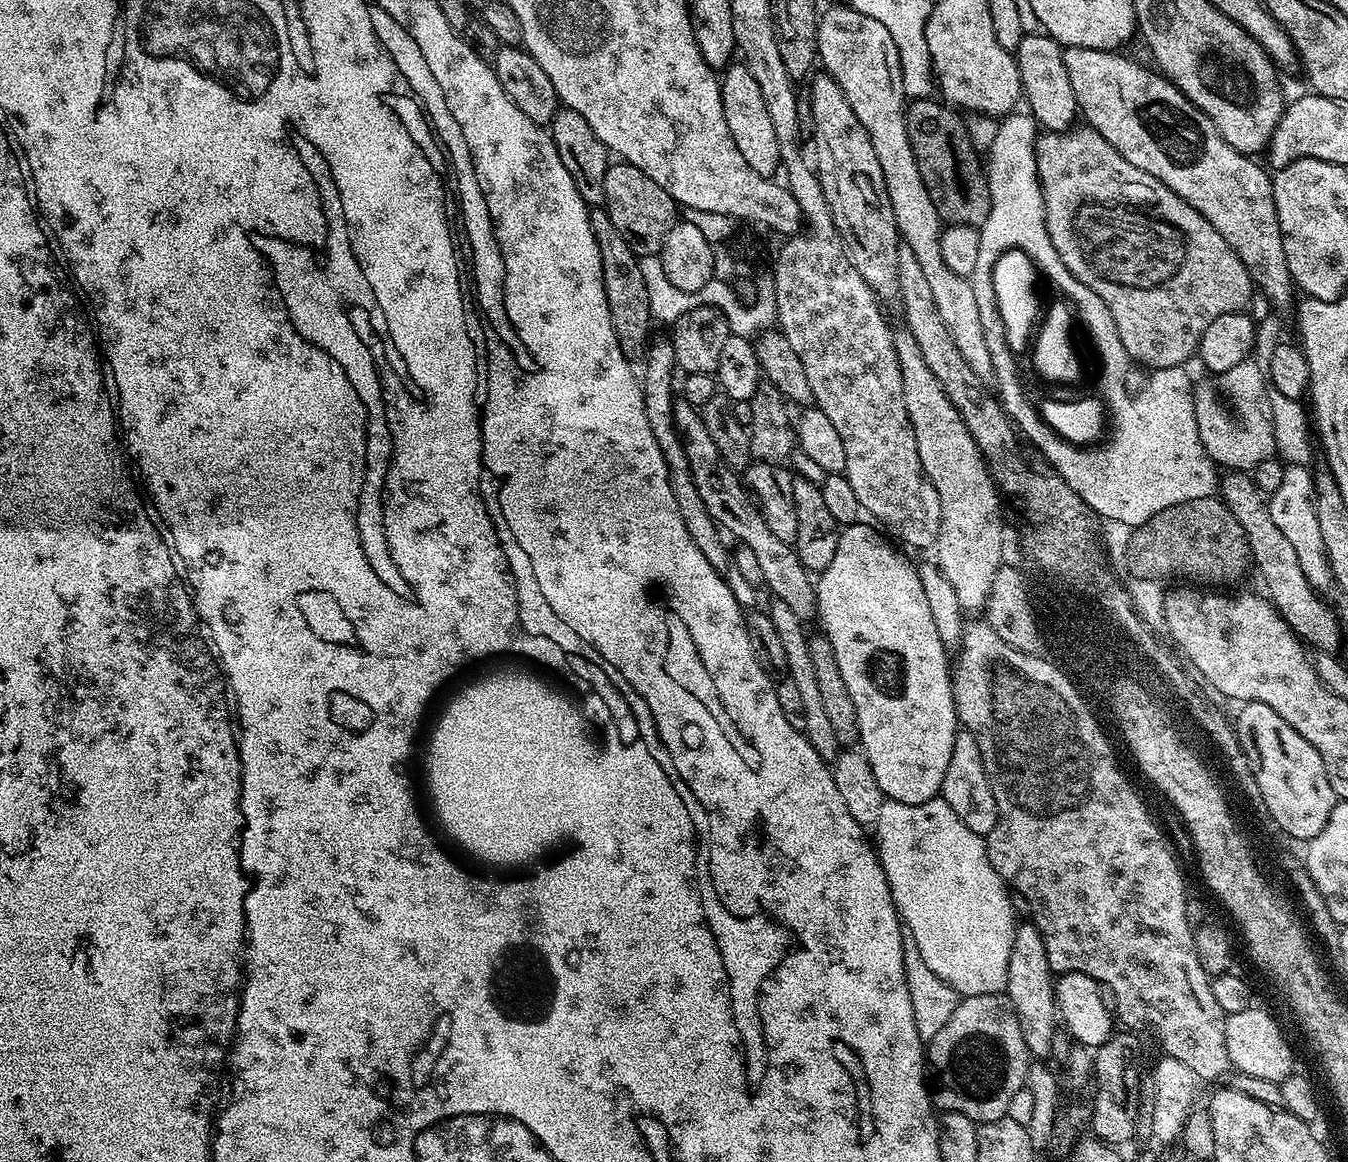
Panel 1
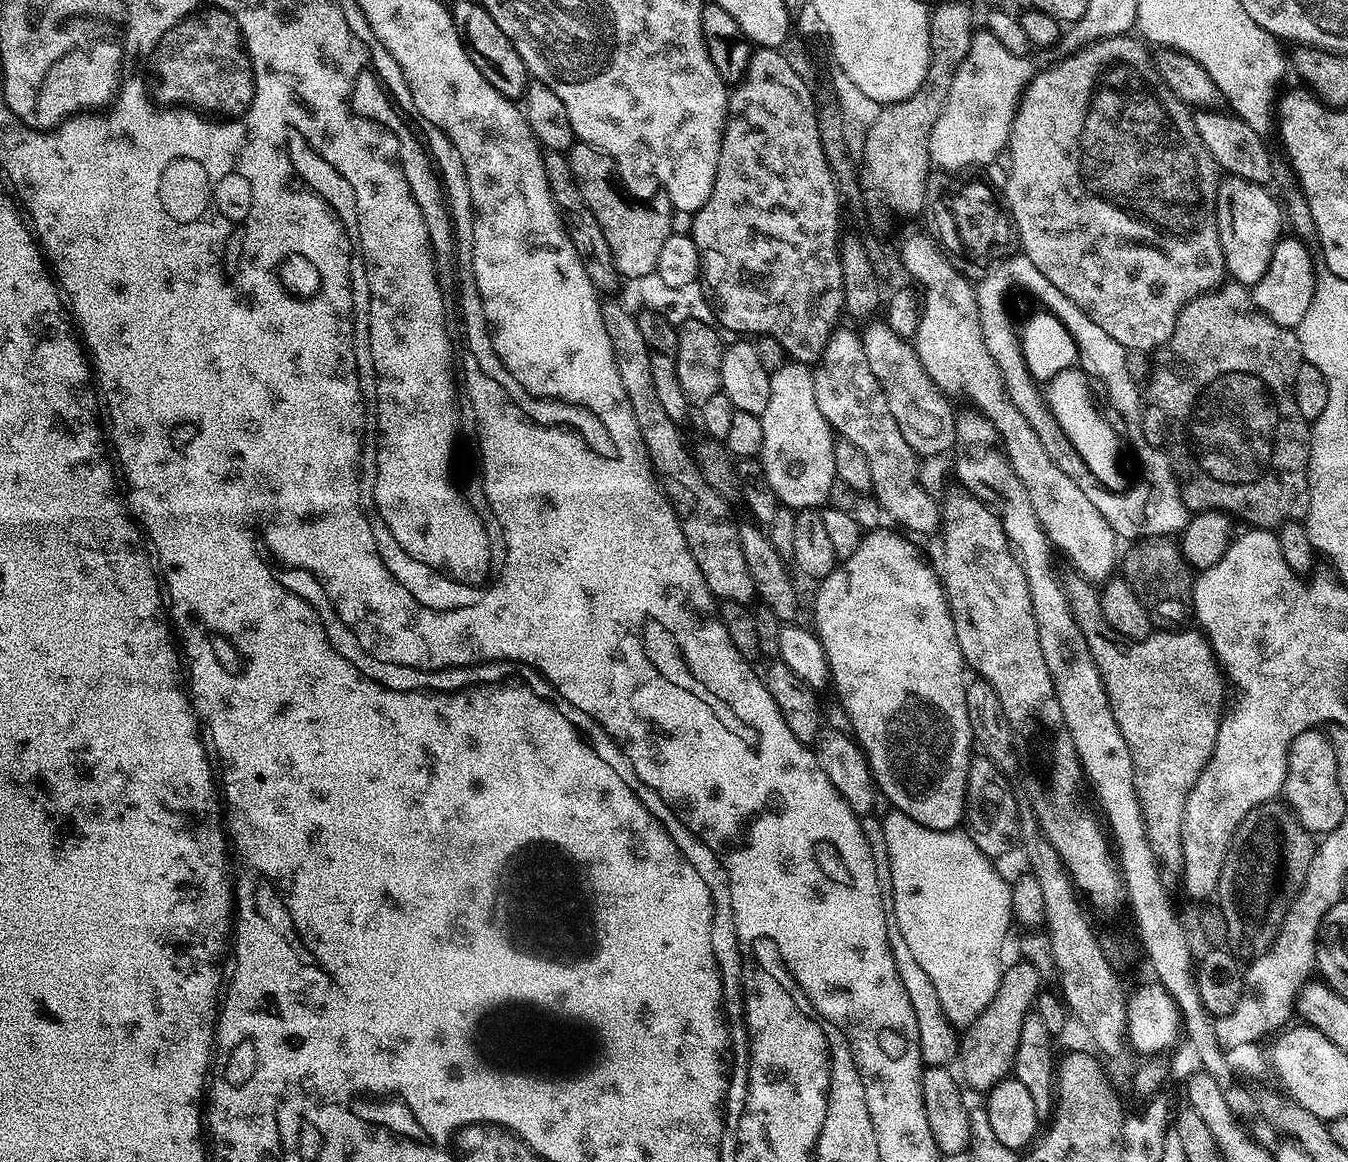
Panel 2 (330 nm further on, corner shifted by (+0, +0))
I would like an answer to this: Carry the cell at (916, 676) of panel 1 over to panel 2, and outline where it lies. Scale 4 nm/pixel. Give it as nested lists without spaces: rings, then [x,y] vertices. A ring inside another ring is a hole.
[[[887,527],[878,529],[877,532],[865,532],[858,550],[850,554],[850,558],[839,561],[836,569],[827,578],[819,581],[816,592],[816,624],[814,631],[822,642],[822,650],[826,650],[828,659],[828,670],[830,673],[830,684],[840,695],[840,704],[852,723],[851,735],[857,744],[864,749],[864,757],[872,767],[872,778],[876,782],[879,795],[889,800],[895,811],[914,818],[922,826],[930,830],[942,830],[951,832],[961,827],[964,820],[964,799],[966,798],[966,778],[968,767],[974,759],[974,741],[972,738],[972,727],[970,726],[970,714],[966,710],[966,665],[964,655],[958,646],[958,634],[954,626],[952,608],[948,604],[948,597],[944,594],[944,585],[941,577],[936,576],[928,569],[926,561],[920,557],[920,552],[907,540],[907,535],[899,531],[888,532]]]

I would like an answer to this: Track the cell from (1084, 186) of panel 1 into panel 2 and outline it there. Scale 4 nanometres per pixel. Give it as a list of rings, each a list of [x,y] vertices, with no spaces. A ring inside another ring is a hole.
[[[1127,34],[1123,36],[1106,37],[1104,40],[1096,40],[1079,49],[1072,56],[1049,63],[1049,68],[1044,68],[1035,73],[1029,81],[1020,97],[1019,104],[1015,110],[1015,116],[1009,130],[1009,138],[1006,147],[1006,155],[1008,154],[1008,181],[1004,184],[1004,196],[1007,211],[1010,213],[1010,219],[1014,225],[1015,235],[1018,237],[1018,244],[1021,244],[1023,255],[1030,258],[1030,262],[1034,262],[1034,266],[1038,266],[1038,270],[1042,270],[1042,274],[1046,274],[1046,278],[1050,278],[1050,282],[1054,282],[1054,286],[1058,286],[1058,290],[1062,290],[1062,294],[1066,294],[1066,298],[1070,298],[1070,302],[1074,302],[1080,309],[1087,314],[1094,322],[1098,322],[1098,326],[1102,326],[1102,330],[1106,330],[1106,334],[1110,334],[1110,338],[1114,338],[1114,342],[1118,342],[1127,349],[1129,353],[1148,352],[1155,353],[1157,348],[1164,347],[1167,344],[1170,334],[1174,334],[1174,326],[1176,325],[1176,315],[1196,296],[1200,296],[1203,292],[1211,291],[1217,287],[1225,279],[1226,269],[1224,267],[1224,255],[1222,254],[1222,242],[1218,238],[1218,222],[1216,221],[1216,195],[1220,189],[1222,179],[1222,170],[1214,162],[1214,158],[1210,154],[1210,150],[1206,150],[1206,146],[1202,146],[1202,138],[1198,138],[1198,130],[1192,121],[1193,113],[1190,111],[1189,105],[1183,100],[1179,100],[1174,94],[1171,86],[1164,81],[1164,77],[1160,75],[1157,61],[1152,60],[1149,45],[1143,39],[1137,38],[1135,35]]]

